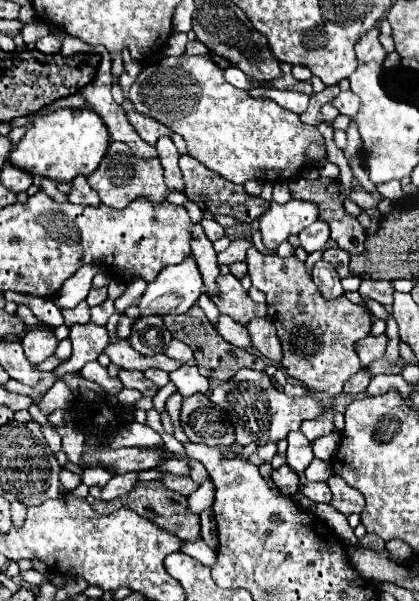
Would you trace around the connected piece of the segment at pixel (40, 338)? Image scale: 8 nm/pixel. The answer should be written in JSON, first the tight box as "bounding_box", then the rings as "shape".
{"bounding_box":[21,327,57,363],"shape":[[[33,327],[25,333],[21,345],[23,345],[23,351],[25,351],[25,357],[31,361],[31,363],[41,363],[45,361],[47,357],[51,357],[57,349],[57,337],[53,333],[53,329],[47,329],[47,327]]]}

